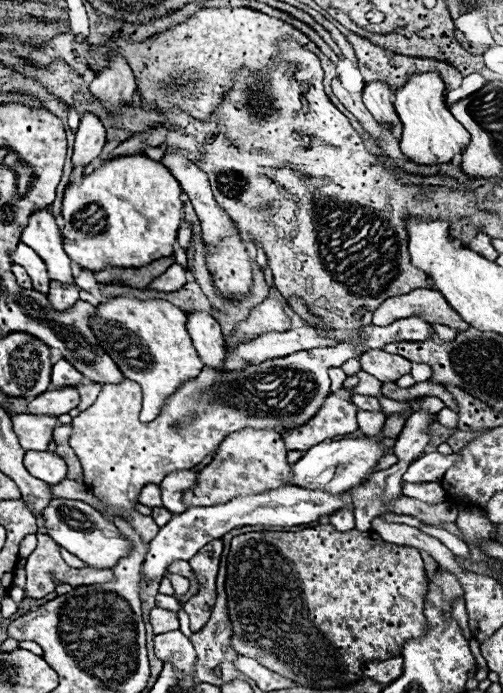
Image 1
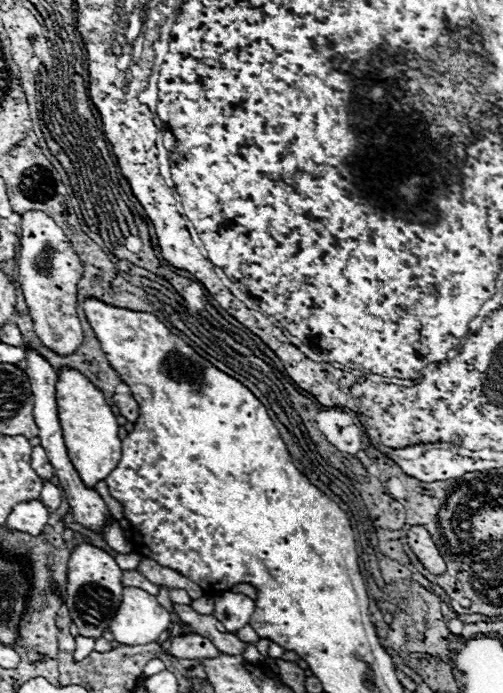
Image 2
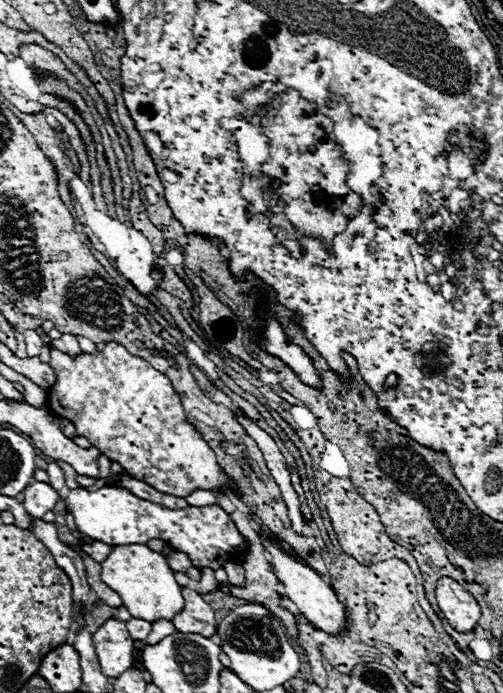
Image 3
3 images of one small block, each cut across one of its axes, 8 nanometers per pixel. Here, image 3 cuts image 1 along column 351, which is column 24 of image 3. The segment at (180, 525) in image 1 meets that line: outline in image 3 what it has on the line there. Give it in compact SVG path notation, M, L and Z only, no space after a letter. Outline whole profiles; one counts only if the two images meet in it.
M34 482L24 490L24 508L30 516L42 518L56 504L60 494L46 482Z

